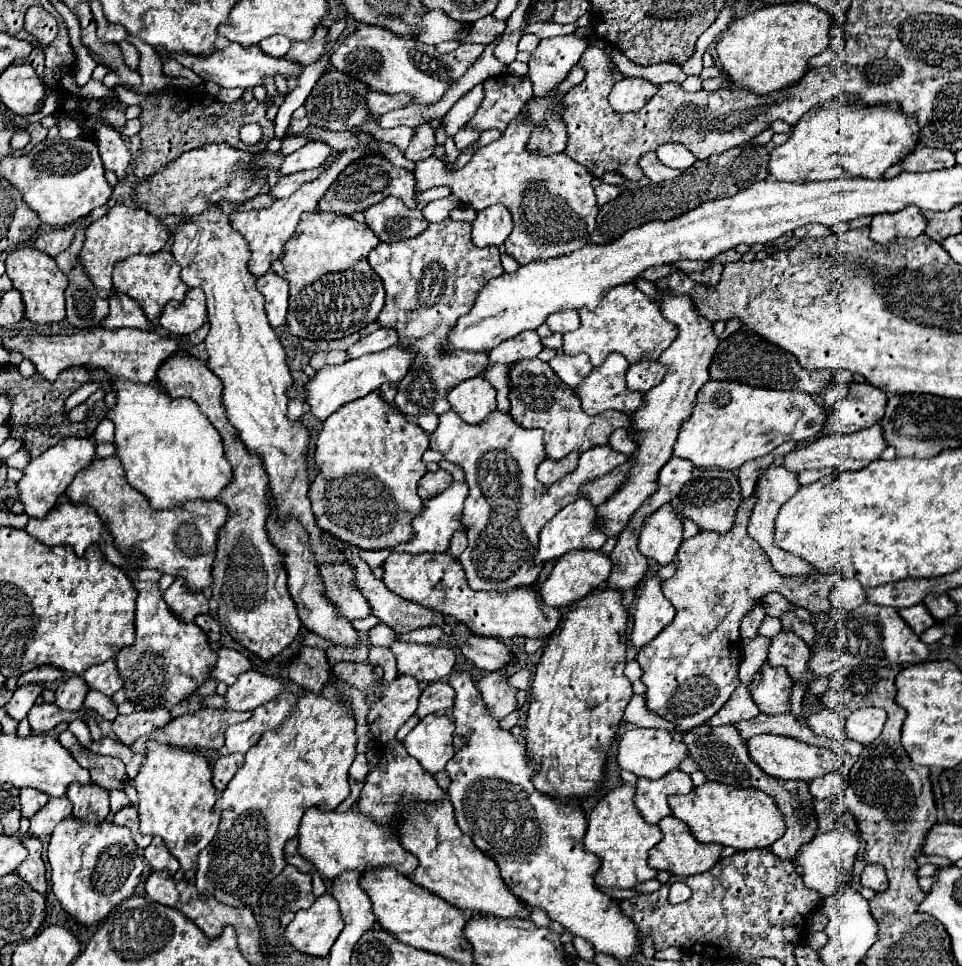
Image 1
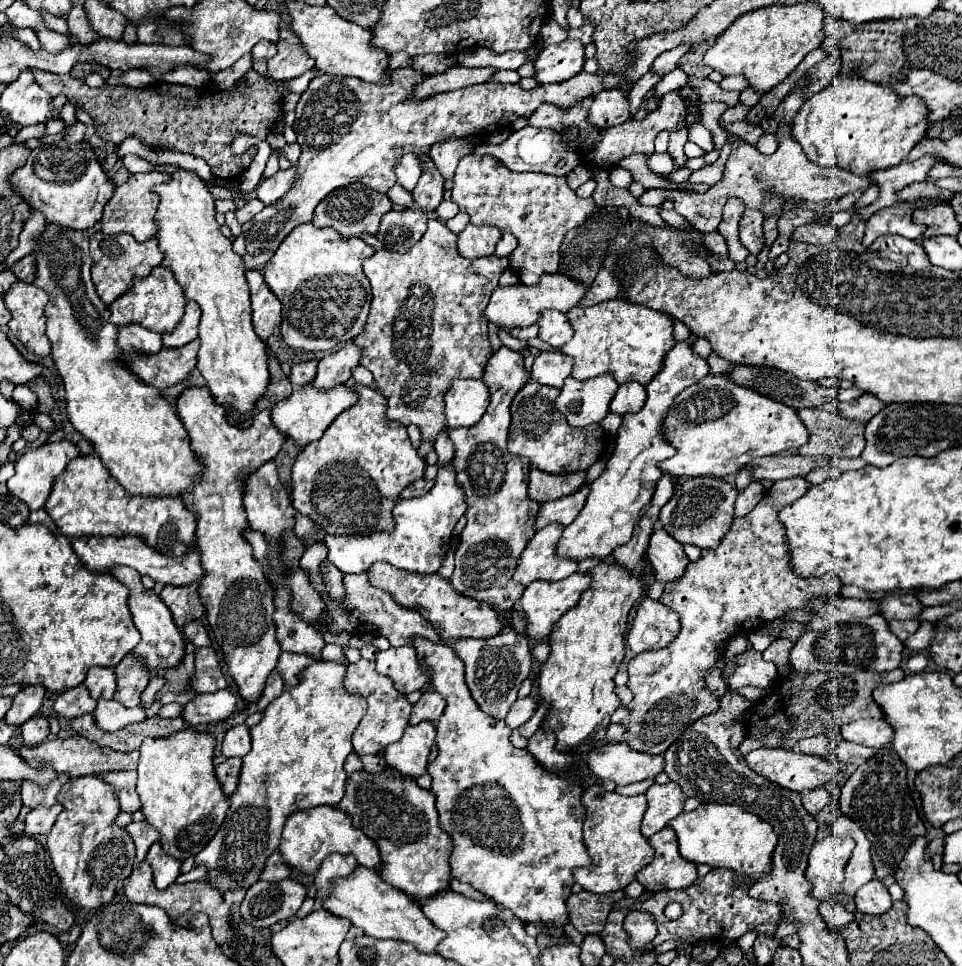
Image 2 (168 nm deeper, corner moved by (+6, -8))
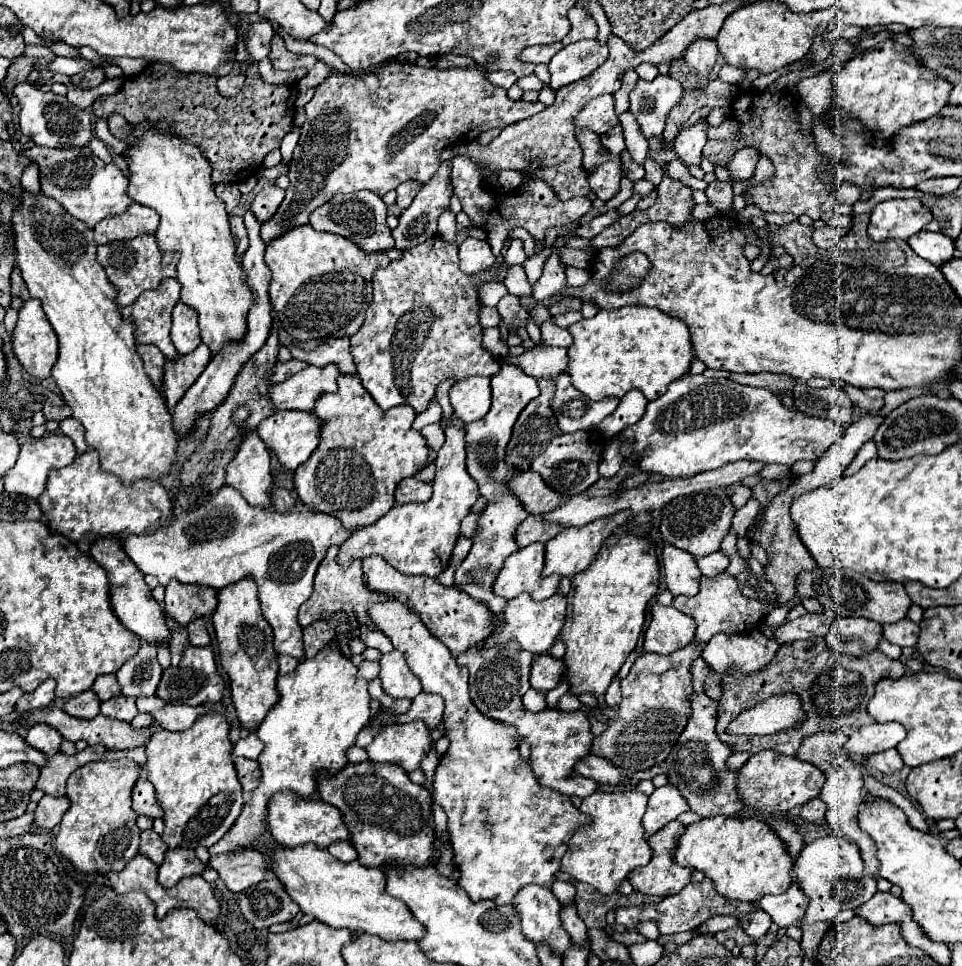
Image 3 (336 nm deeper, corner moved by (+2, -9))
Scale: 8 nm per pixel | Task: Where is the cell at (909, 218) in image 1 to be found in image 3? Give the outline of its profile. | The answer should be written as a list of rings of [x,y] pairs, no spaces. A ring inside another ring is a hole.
[[[887,200],[873,208],[869,236],[877,242],[889,238],[907,240],[909,236],[921,232],[929,222],[929,208],[925,208],[919,200]]]

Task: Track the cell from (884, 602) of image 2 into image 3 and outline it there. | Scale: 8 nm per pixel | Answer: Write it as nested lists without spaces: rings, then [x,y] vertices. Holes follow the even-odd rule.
[[[819,568],[797,576],[797,594],[801,598],[809,596],[823,604],[823,608],[829,608],[837,616],[863,616],[869,620],[875,620],[879,624],[887,622],[899,622],[905,618],[911,600],[905,592],[905,588],[899,582],[873,582],[861,572],[855,570],[837,570],[837,568]]]

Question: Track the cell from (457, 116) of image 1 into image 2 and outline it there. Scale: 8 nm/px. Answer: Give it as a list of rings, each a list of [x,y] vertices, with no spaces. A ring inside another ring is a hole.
[[[445,139],[445,141],[439,141],[431,147],[429,155],[431,159],[435,161],[437,169],[441,171],[441,175],[445,179],[453,177],[455,173],[455,167],[459,163],[459,159],[463,155],[469,155],[471,153],[471,145],[465,143],[465,141],[459,141],[459,139]]]

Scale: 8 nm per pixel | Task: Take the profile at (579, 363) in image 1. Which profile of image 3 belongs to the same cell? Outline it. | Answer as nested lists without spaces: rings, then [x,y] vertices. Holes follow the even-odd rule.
[[[539,344],[531,350],[525,350],[521,356],[505,356],[501,358],[505,364],[519,366],[525,374],[533,378],[557,378],[569,362],[565,348],[553,348]]]

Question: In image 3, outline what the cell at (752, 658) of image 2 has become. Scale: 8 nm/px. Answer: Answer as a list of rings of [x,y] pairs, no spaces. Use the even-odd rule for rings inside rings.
[[[761,632],[749,634],[715,634],[703,648],[703,660],[719,674],[733,664],[741,668],[741,674],[753,674],[761,666],[769,664],[779,644]]]

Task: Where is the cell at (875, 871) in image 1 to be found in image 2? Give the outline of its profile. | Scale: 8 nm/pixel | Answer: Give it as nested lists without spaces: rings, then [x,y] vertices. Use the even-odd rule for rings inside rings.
[[[873,879],[873,881],[859,887],[859,891],[855,893],[855,905],[863,913],[879,915],[891,907],[891,895],[881,881]]]

